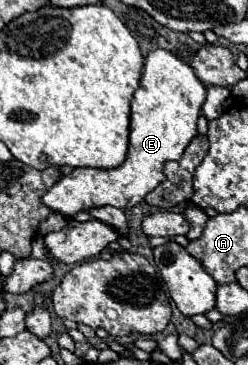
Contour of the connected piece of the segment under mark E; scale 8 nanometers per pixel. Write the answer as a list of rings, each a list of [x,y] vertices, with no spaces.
[[[164,49],[148,53],[140,87],[136,89],[130,105],[130,147],[126,161],[114,169],[72,169],[42,195],[42,203],[68,219],[76,217],[80,211],[104,205],[132,209],[166,179],[162,173],[164,163],[178,161],[190,139],[196,137],[196,123],[204,99],[206,87],[186,61]]]

